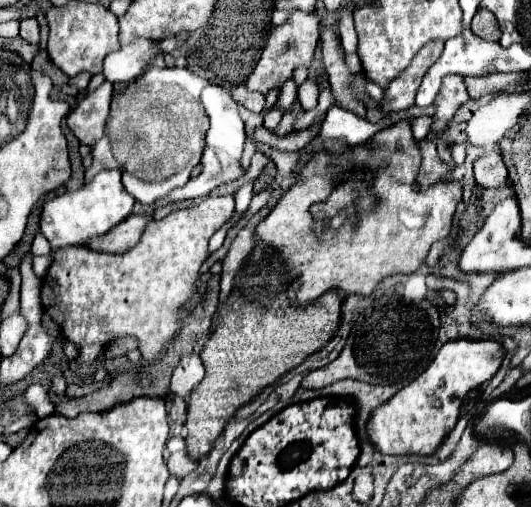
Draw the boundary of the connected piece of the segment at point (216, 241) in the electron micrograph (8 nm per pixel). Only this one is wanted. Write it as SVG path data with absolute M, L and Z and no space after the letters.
M229 218L229 222L227 222L227 224L223 224L223 228L219 228L219 230L211 236L211 242L209 242L209 250L211 250L211 252L215 252L217 248L221 248L221 246L223 246L223 240L225 240L227 230L231 228L231 222L233 222L233 218Z

